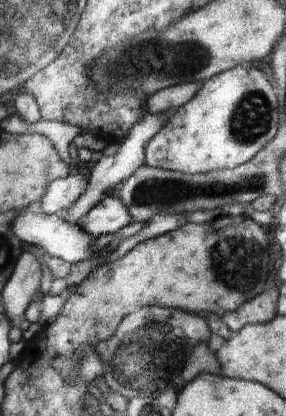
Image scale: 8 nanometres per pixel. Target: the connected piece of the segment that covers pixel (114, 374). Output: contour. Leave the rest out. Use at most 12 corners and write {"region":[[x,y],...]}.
{"region":[[136,309],[97,345],[126,399],[176,389],[204,315]]}

